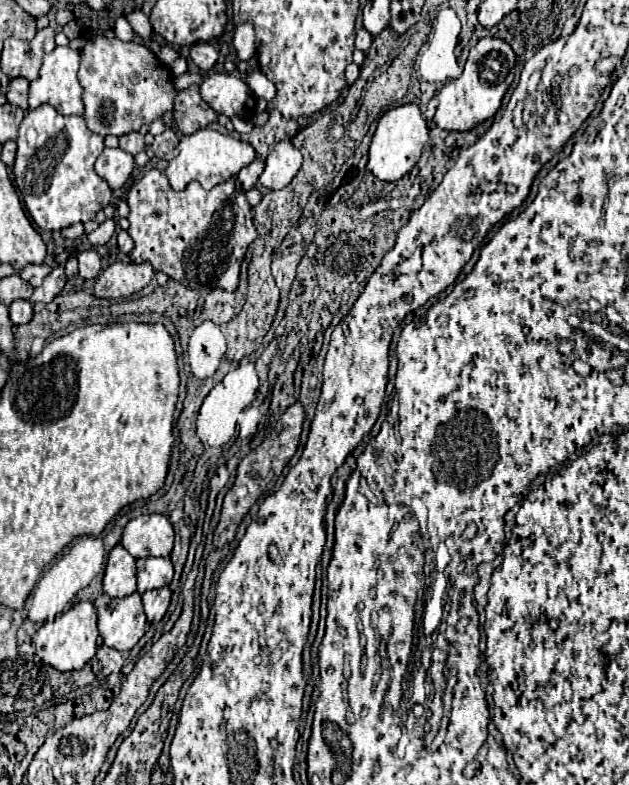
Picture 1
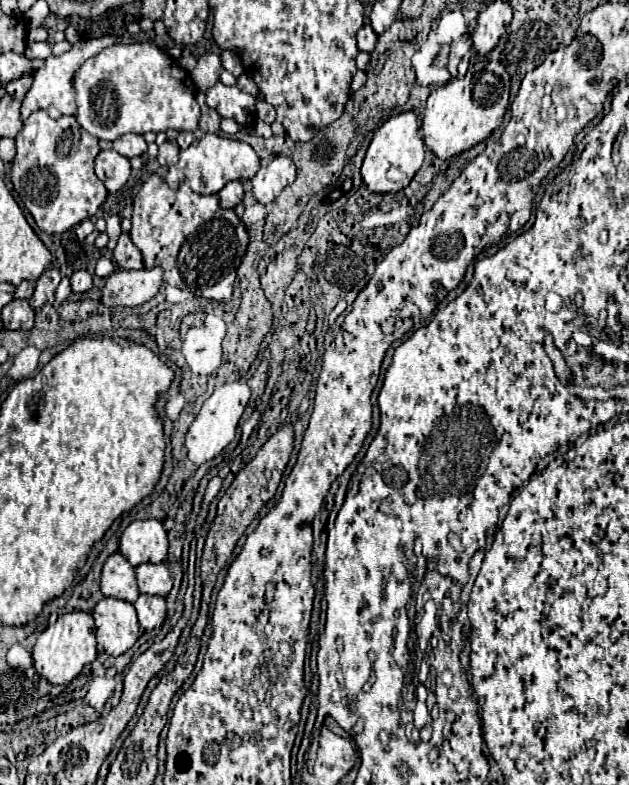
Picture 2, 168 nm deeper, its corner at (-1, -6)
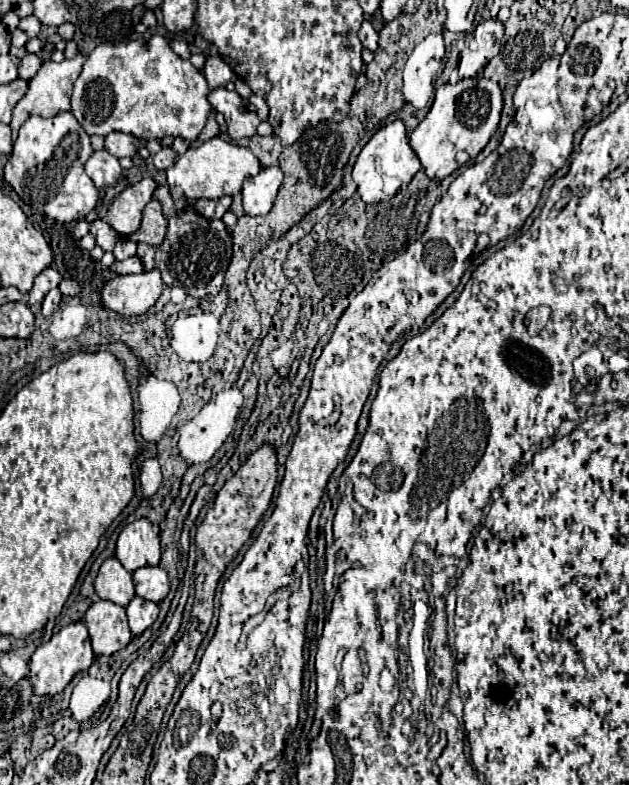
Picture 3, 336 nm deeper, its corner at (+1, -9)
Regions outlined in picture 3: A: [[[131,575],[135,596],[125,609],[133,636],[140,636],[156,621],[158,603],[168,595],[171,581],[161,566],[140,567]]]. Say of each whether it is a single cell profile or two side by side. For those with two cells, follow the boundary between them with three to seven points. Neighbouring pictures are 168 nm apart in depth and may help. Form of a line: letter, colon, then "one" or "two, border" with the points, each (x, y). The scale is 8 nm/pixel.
A: two, border (135, 596), (141, 596), (157, 604)

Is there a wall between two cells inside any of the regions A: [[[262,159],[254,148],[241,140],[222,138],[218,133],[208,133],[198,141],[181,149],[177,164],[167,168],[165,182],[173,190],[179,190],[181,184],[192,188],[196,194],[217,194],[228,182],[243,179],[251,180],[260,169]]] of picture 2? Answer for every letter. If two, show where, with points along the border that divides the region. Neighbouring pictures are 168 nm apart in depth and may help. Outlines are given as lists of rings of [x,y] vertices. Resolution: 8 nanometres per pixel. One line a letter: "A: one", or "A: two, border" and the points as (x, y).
A: one

